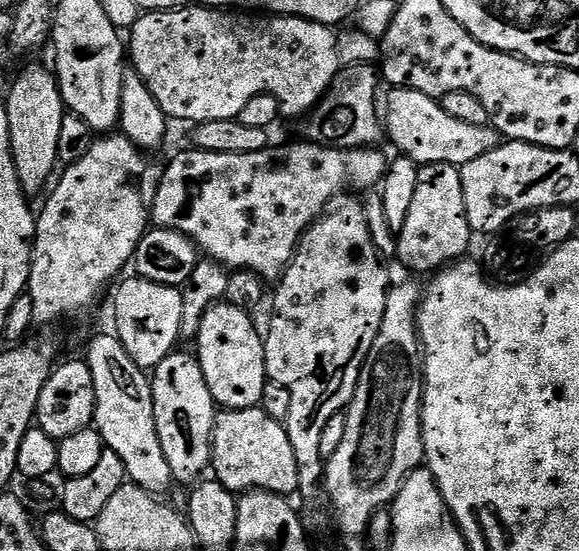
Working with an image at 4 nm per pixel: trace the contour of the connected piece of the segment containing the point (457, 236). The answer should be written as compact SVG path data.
M426 164L418 174L418 185L407 213L406 225L396 237L398 261L417 272L436 273L462 259L475 233L467 222L463 202L461 170L455 164Z

